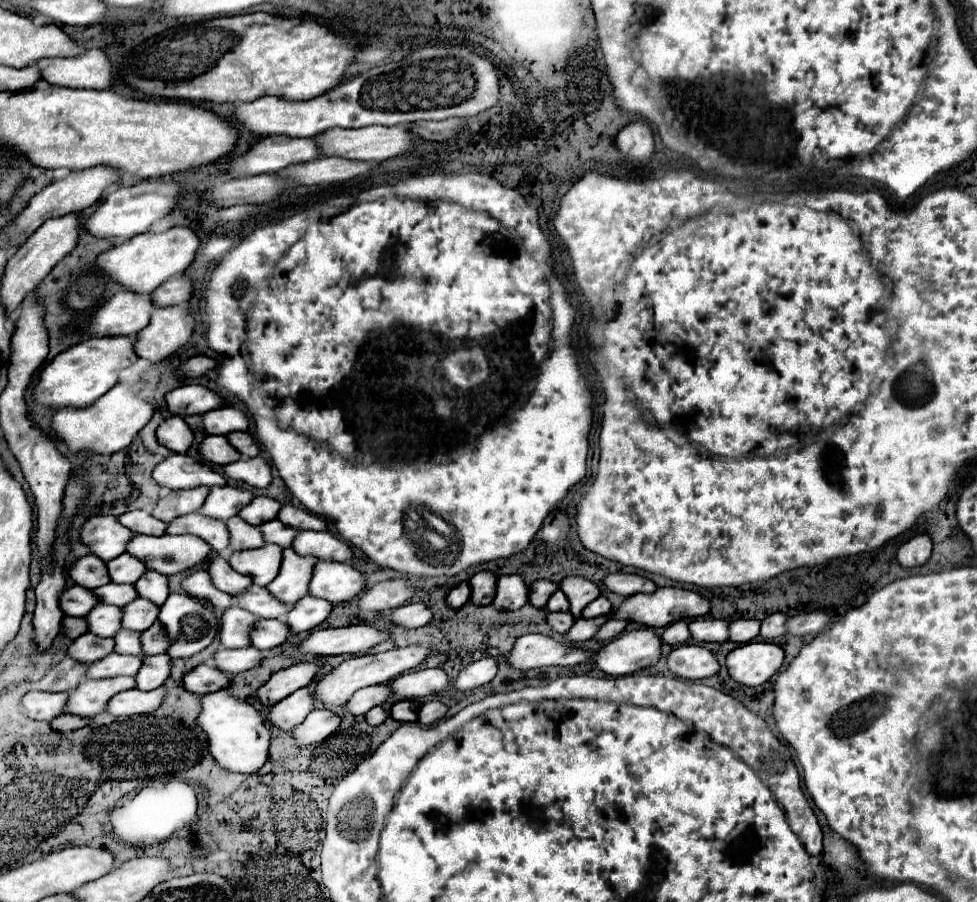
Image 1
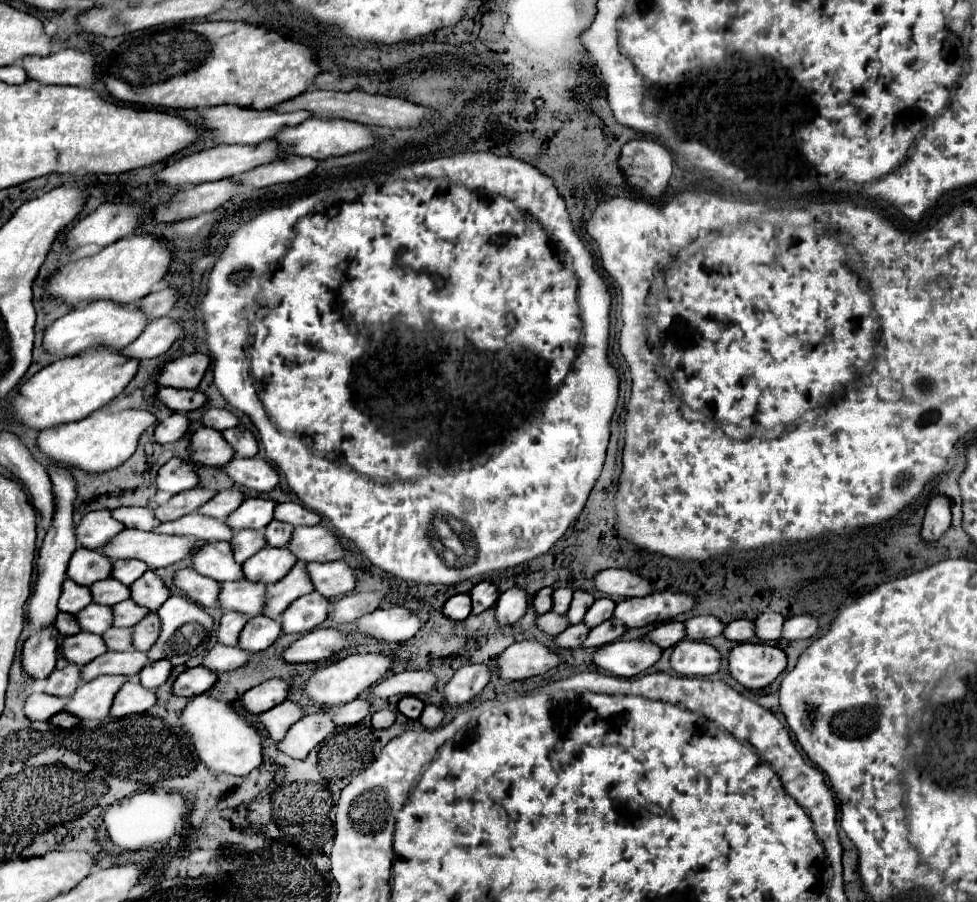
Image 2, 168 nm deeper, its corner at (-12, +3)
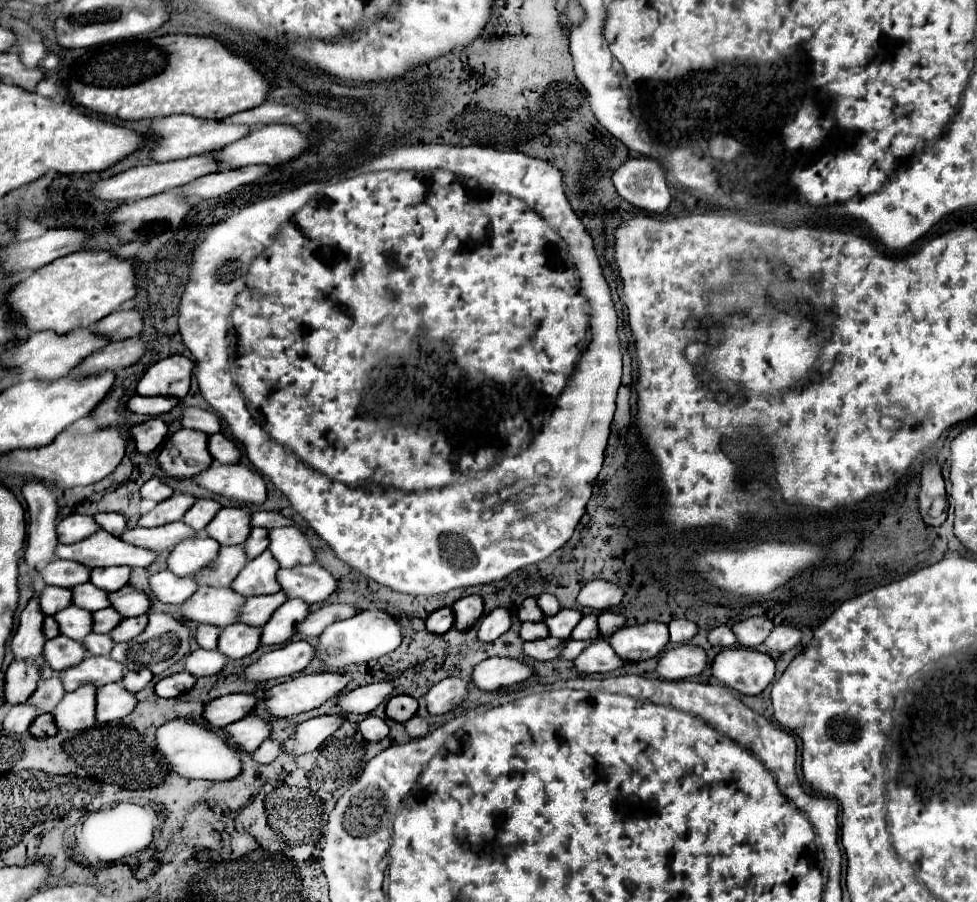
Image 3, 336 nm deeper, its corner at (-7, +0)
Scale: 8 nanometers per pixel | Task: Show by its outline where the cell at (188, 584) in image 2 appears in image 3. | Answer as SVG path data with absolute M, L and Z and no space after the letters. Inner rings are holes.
M169 571L151 575L149 585L155 599L159 599L161 603L175 603L175 605L187 601L197 589L197 583L191 577L177 577Z

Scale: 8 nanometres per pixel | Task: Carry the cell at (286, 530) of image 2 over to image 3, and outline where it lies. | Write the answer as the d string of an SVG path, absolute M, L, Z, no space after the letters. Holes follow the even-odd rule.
M251 529L251 535L245 541L245 553L247 559L255 559L257 555L261 555L269 545L269 537L267 537L267 529Z

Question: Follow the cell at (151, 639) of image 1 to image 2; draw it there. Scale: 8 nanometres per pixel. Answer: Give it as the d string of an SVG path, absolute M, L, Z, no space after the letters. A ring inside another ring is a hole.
M152 612L134 626L134 648L148 652L158 636L160 636L160 618L156 612Z

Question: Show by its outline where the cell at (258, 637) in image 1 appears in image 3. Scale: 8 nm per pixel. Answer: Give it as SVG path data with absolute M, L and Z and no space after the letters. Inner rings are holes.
M243 623L227 625L217 641L217 651L229 659L243 659L259 647L261 629L247 627Z

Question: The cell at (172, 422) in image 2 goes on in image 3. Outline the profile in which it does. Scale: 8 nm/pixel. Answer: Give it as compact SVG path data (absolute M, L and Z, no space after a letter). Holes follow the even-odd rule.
M149 419L145 423L131 427L129 433L131 433L139 453L151 453L163 443L163 439L167 435L167 425L161 419Z

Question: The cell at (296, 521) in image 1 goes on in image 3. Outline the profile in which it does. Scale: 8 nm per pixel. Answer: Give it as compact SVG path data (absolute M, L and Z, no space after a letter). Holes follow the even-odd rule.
M255 511L251 515L251 527L263 527L263 529L275 529L275 527L285 527L291 525L291 521L287 517L283 517L281 513L271 513L271 511Z

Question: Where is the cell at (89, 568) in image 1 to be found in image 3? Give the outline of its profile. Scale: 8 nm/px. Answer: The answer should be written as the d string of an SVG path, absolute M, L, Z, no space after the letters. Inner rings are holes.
M55 559L49 565L45 565L39 571L39 575L47 585L65 587L65 589L73 589L75 585L89 581L89 569L85 565L79 565L75 561L63 561L63 559Z

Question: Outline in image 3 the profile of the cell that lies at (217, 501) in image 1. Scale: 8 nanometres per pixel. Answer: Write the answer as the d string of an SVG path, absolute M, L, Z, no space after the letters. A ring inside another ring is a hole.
M199 499L183 517L183 523L189 525L195 531L203 531L211 519L217 515L217 511L221 509L221 505L217 501L211 499Z

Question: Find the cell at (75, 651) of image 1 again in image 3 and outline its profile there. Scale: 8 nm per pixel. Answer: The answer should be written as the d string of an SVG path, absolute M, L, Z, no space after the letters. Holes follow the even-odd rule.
M57 635L57 637L53 637L45 643L43 657L45 657L45 661L49 663L51 669L63 671L67 667L81 663L87 657L87 653L85 653L81 643L69 639L65 635Z

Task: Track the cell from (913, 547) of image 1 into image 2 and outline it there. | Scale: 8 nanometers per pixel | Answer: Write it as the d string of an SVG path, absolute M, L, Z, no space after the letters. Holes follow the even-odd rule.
M936 496L936 498L932 498L932 502L926 510L926 518L924 518L920 536L924 542L938 542L942 538L942 534L948 530L948 526L950 526L948 500L942 496Z

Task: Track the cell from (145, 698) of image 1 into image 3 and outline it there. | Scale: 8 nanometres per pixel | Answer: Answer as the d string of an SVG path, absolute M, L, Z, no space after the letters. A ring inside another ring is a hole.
M109 683L97 689L97 723L109 723L127 717L137 705L133 693L123 689L119 683Z

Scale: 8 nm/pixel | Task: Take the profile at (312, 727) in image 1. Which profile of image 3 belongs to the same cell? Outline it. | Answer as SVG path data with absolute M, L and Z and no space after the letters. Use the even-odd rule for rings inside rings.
M267 739L267 741L263 741L263 743L261 743L261 747L259 747L259 749L255 749L255 751L251 753L251 757L253 757L253 761L257 761L257 763L265 765L265 763L271 763L271 761L275 761L275 759L277 759L279 749L281 749L281 751L287 751L287 749L285 749L285 743L281 743L281 745L279 745L277 741Z

